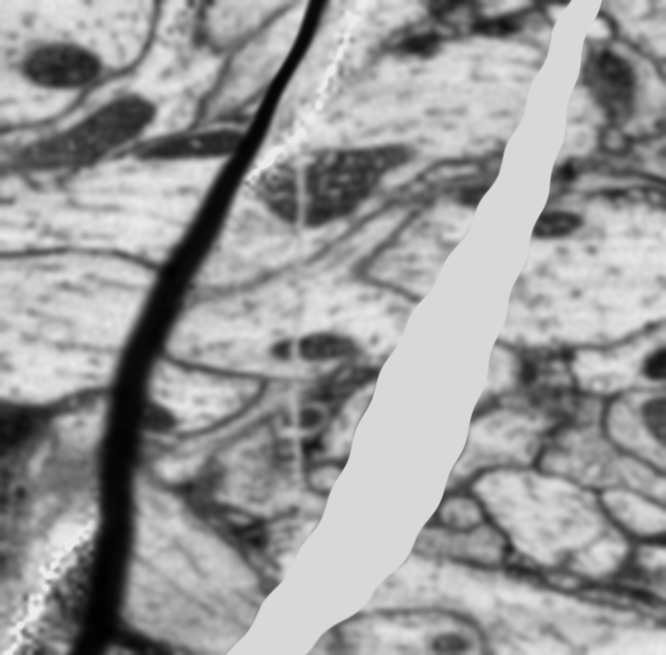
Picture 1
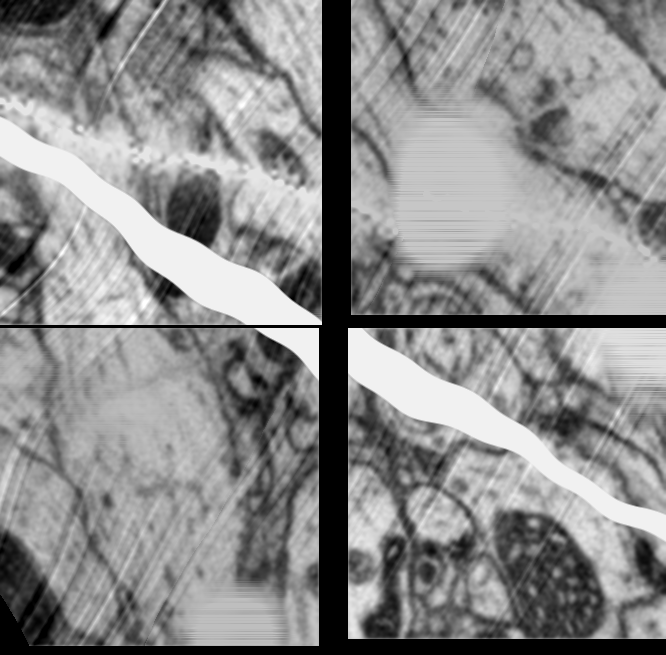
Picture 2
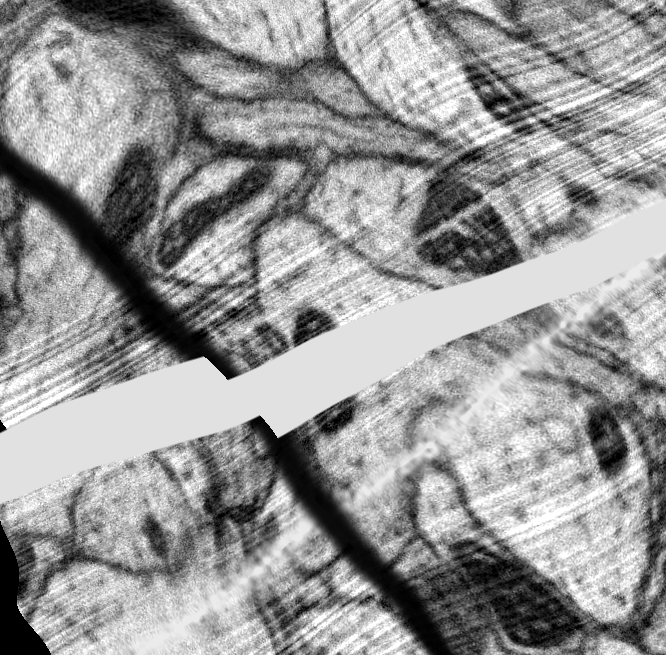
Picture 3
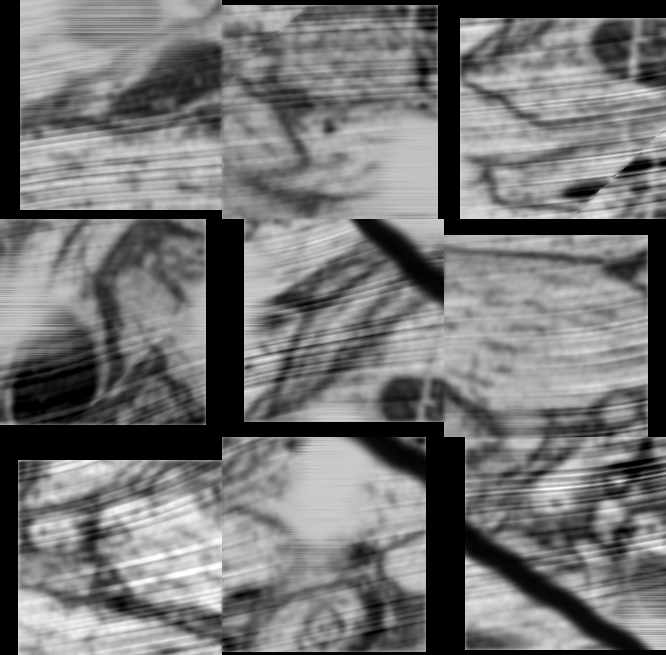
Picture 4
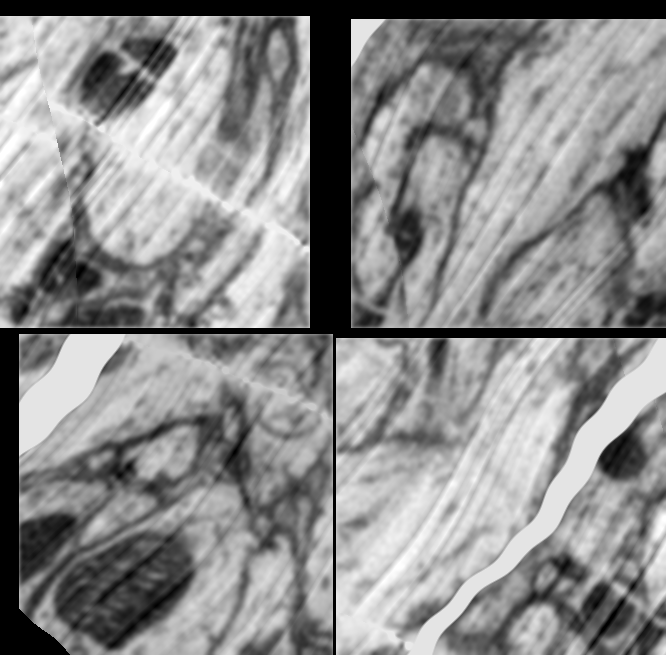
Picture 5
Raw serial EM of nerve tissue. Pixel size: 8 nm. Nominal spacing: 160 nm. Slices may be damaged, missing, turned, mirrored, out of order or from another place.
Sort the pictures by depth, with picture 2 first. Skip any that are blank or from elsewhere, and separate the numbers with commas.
2, 5, 4, 1, 3

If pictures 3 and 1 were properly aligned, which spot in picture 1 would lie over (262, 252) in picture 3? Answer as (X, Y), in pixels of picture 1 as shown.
(223, 356)

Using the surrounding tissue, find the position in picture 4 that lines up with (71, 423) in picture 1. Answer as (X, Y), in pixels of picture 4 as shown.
(522, 434)

